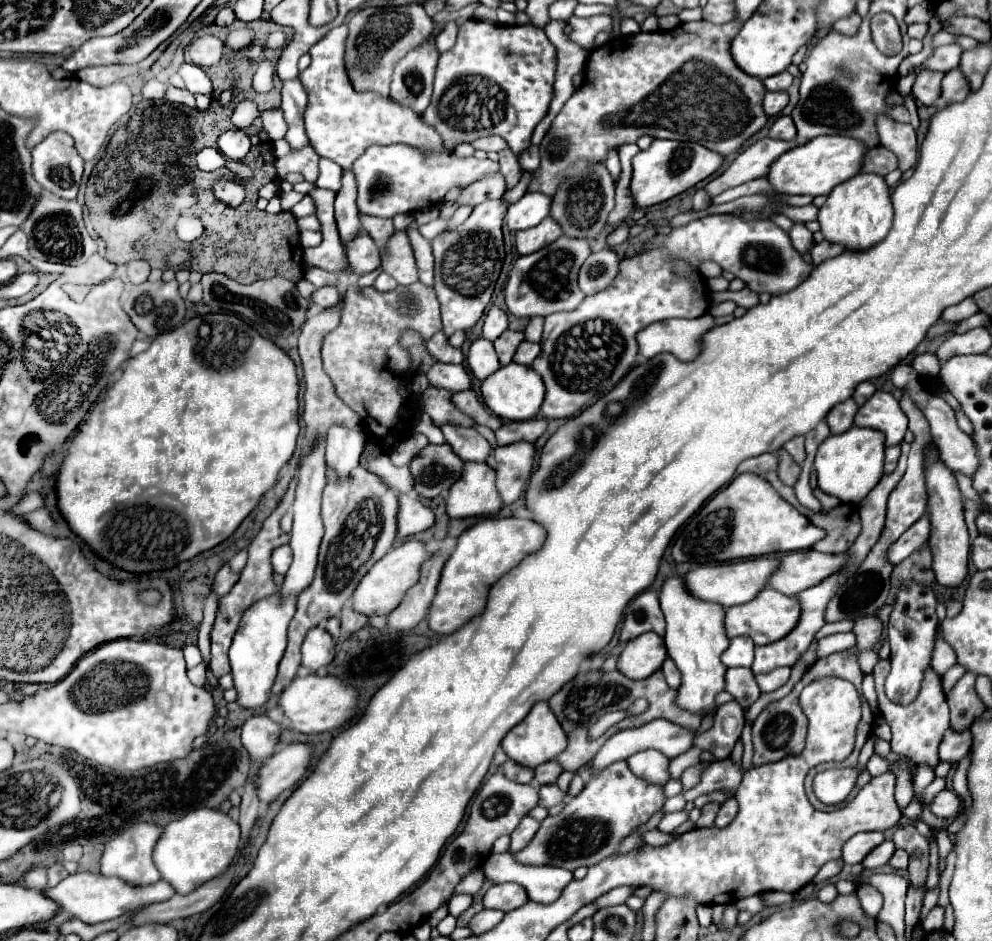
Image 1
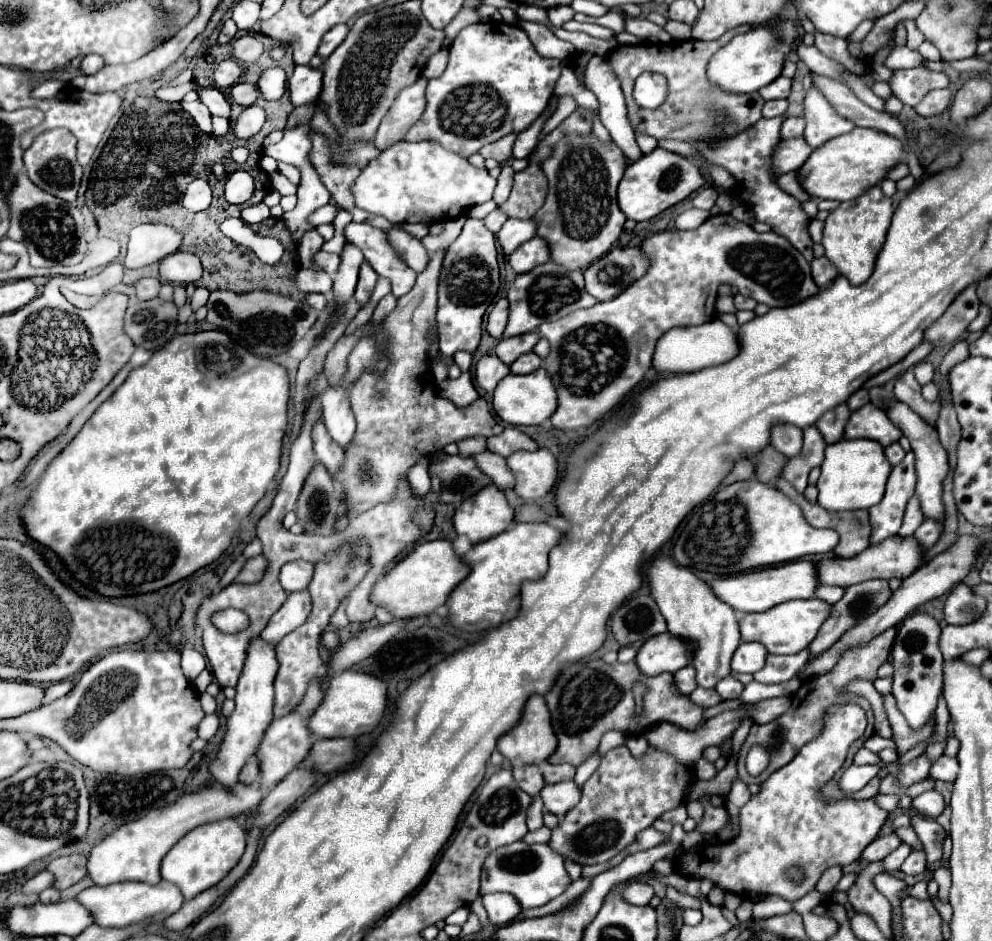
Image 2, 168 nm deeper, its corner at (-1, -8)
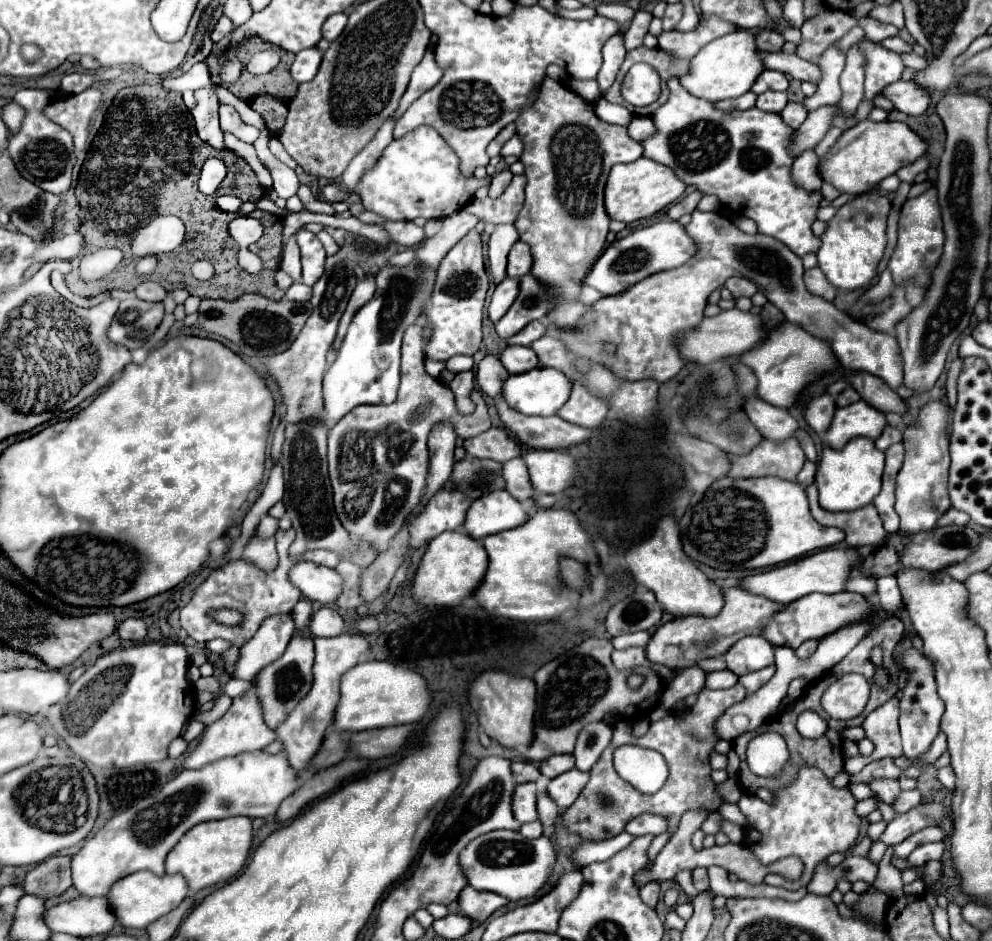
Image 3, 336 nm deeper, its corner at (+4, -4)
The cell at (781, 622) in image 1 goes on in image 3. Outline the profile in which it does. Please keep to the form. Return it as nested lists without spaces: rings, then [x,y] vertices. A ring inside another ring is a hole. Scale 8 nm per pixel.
[[[838,592],[838,594],[810,594],[802,596],[800,600],[790,602],[782,610],[778,610],[770,620],[766,622],[766,628],[762,628],[762,636],[772,644],[772,646],[788,646],[788,648],[798,648],[802,642],[810,638],[822,638],[830,632],[836,632],[838,628],[860,620],[870,612],[872,604],[860,596],[860,594],[850,594],[850,592]]]

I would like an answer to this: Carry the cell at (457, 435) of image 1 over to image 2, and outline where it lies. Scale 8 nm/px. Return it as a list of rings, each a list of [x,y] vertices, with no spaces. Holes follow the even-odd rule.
[[[481,452],[477,456],[473,456],[475,462],[479,464],[479,468],[483,468],[483,472],[487,472],[487,476],[491,476],[491,480],[495,482],[497,488],[507,490],[515,486],[515,476],[509,470],[507,462],[503,462],[503,456],[495,454],[495,452]]]

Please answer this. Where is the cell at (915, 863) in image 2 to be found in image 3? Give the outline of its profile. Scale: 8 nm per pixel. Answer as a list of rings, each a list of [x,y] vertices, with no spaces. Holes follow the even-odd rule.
[[[934,842],[934,844],[922,844],[918,846],[910,856],[908,856],[908,862],[912,868],[920,868],[924,866],[926,862],[930,860],[940,860],[942,854],[946,850],[946,844],[944,842]]]

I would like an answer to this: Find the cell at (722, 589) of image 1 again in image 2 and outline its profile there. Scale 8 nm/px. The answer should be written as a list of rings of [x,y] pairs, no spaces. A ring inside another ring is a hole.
[[[795,560],[795,562],[787,562],[781,564],[777,568],[763,568],[763,570],[755,570],[749,574],[739,574],[739,576],[731,576],[731,578],[721,578],[721,580],[713,580],[711,588],[713,592],[727,604],[731,604],[731,608],[735,610],[769,610],[777,604],[783,604],[787,600],[797,600],[797,598],[813,598],[815,590],[819,586],[817,580],[817,564],[815,562],[807,562],[807,560]]]

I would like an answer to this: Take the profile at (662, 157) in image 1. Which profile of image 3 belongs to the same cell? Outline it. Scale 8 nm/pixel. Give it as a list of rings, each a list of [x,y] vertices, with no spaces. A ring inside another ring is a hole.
[[[646,156],[630,162],[630,164],[616,164],[610,170],[606,190],[604,190],[604,202],[606,202],[606,212],[612,220],[620,222],[634,222],[640,218],[648,218],[662,210],[664,206],[672,204],[678,200],[686,190],[686,184],[674,176],[674,170],[666,168],[664,164],[658,164]]]

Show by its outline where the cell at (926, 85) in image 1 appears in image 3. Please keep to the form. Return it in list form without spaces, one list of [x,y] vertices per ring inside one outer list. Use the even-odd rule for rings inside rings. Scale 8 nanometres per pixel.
[[[862,42],[862,50],[866,52],[866,98],[872,100],[882,88],[902,80],[904,62],[898,54],[882,48],[876,42]]]

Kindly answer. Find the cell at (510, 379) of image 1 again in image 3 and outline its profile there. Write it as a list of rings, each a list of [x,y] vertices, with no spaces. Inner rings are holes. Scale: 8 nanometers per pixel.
[[[534,368],[524,374],[512,374],[502,386],[502,398],[510,408],[526,416],[552,416],[570,396],[570,380],[556,368]]]

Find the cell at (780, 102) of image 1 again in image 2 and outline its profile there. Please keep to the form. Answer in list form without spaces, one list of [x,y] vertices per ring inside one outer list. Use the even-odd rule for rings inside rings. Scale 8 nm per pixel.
[[[769,100],[763,106],[763,116],[765,118],[775,118],[775,116],[783,116],[787,112],[787,100]]]

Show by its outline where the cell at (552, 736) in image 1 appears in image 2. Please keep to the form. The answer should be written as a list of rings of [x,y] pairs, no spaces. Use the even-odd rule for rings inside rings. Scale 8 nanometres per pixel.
[[[533,694],[519,722],[497,740],[497,750],[513,764],[535,764],[547,760],[555,744],[547,704],[541,694]]]

